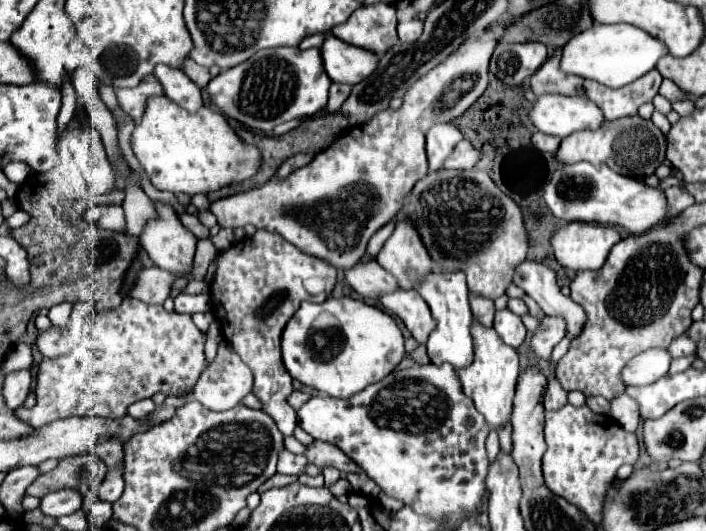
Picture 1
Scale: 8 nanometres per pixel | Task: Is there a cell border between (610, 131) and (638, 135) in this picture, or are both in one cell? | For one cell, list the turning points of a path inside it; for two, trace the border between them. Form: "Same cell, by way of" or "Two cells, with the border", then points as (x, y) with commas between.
Same cell, by way of (625, 139)

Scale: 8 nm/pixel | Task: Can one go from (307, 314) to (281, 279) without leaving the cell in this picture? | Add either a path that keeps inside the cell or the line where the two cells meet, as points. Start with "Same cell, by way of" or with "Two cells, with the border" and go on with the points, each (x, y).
Two cells, with the border (294, 379), (287, 372), (287, 368), (283, 364), (281, 352), (283, 330), (303, 302), (323, 303), (327, 298), (334, 295)

